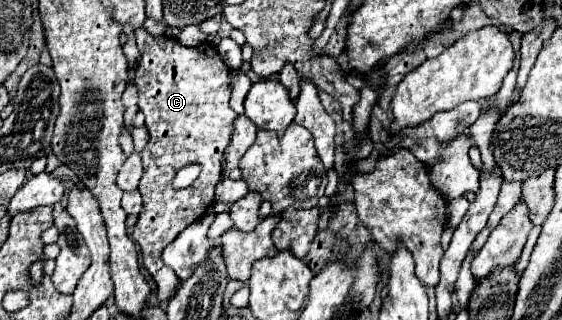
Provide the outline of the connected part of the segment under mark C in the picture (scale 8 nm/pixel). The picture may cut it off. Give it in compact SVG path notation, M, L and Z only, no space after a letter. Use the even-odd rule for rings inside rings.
M143 27L135 29L137 35L137 45L141 51L141 59L135 67L135 83L139 89L139 109L145 113L145 127L149 129L149 141L145 149L141 151L143 159L143 177L139 183L139 193L143 195L143 211L139 213L139 221L133 229L133 241L141 247L141 257L145 269L153 275L157 281L157 297L159 301L171 299L171 293L175 293L175 287L179 285L179 277L175 271L171 271L163 261L161 261L161 251L179 231L183 231L187 225L191 225L195 219L205 215L209 205L215 201L215 185L221 179L221 155L231 139L233 131L233 119L235 111L229 107L229 67L221 61L219 53L215 51L213 45L197 45L197 47L185 47L177 39L171 37L151 37ZM189 163L201 163L203 171L195 179L193 185L187 189L173 189L171 179L175 173L189 165Z

